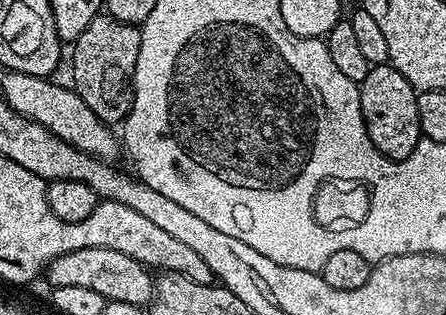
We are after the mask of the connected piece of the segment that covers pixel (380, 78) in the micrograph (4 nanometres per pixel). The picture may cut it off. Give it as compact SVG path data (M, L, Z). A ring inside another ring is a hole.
M389 65L371 66L368 77L360 84L360 109L372 145L390 159L408 157L422 138L420 117L416 113L418 92L399 71Z

